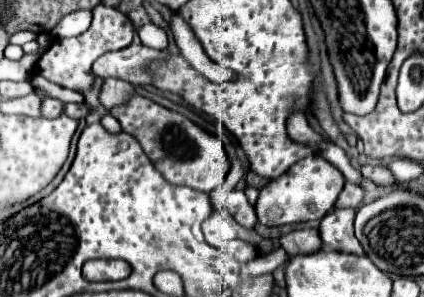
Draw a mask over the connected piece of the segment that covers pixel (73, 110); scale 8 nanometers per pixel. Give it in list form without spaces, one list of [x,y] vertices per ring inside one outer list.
[[[85,101],[83,103],[67,103],[65,113],[73,119],[83,119],[83,117],[87,117],[87,113],[91,113],[91,105],[87,105]]]

